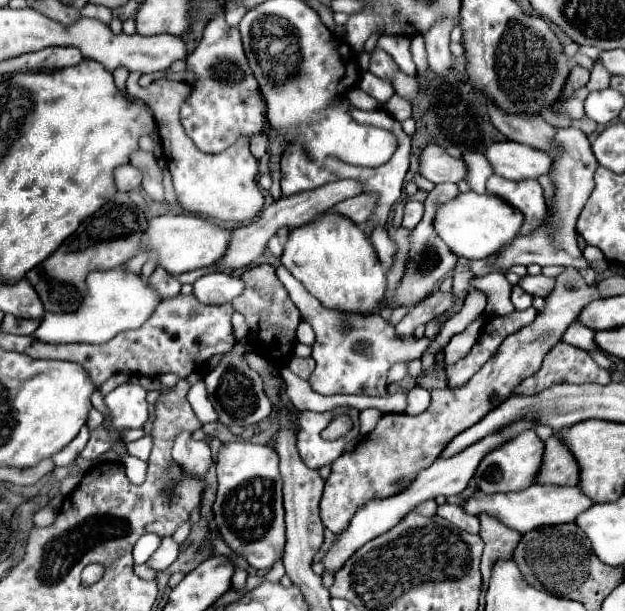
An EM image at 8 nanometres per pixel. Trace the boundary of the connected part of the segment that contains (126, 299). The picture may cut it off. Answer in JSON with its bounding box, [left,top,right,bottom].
[33,270,159,344]

